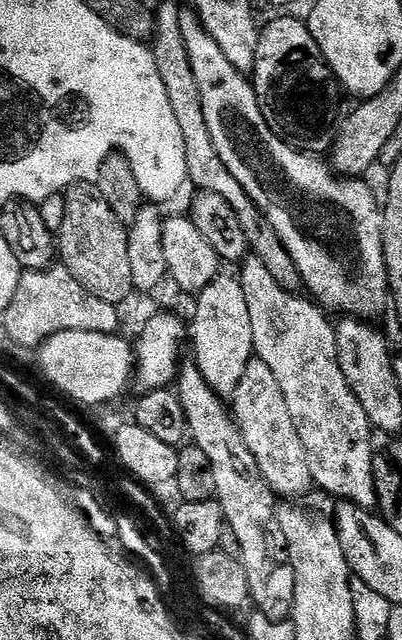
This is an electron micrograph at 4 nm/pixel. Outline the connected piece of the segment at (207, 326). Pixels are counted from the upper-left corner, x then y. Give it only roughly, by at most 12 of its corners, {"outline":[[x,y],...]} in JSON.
{"outline":[[218,275],[197,300],[195,363],[233,398],[255,358],[248,296]]}

